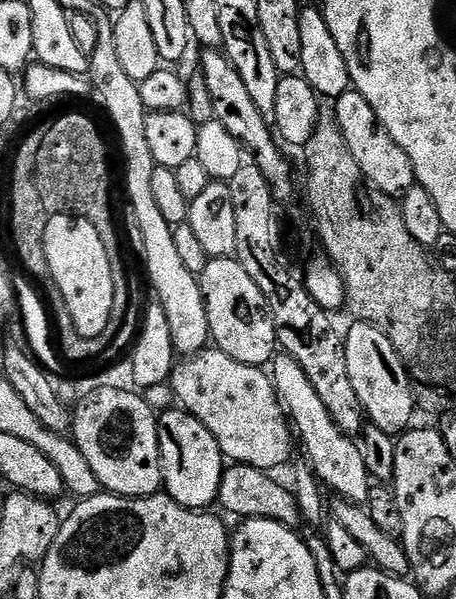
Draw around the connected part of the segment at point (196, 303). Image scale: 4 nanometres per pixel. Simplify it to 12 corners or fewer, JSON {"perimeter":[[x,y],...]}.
{"perimeter":[[97,19],[93,93],[122,141],[126,194],[174,349],[211,341],[199,279],[152,196],[155,164],[139,83]]}

